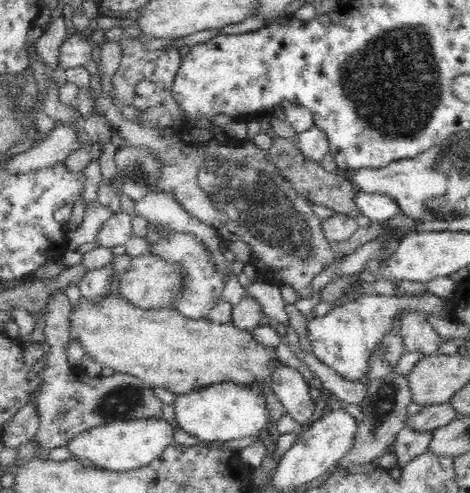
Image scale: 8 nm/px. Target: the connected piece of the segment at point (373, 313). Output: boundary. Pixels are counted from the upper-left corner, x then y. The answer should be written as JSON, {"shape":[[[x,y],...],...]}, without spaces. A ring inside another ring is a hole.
{"shape":[[[426,292],[420,297],[416,296],[399,296],[399,295],[363,295],[361,298],[349,302],[345,302],[340,306],[333,308],[325,316],[311,316],[308,321],[308,338],[311,348],[313,348],[313,355],[321,360],[325,365],[334,369],[341,377],[348,380],[363,380],[365,375],[371,369],[371,361],[373,353],[384,344],[385,337],[393,335],[393,331],[397,332],[397,327],[393,325],[397,313],[403,310],[419,310],[426,314],[438,315],[439,317],[446,317],[444,313],[443,304],[448,299],[441,299]]]}

